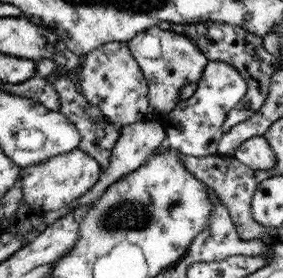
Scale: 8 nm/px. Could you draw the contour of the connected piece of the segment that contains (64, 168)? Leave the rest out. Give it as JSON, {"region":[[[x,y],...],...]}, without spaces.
{"region":[[[78,149],[54,155],[35,165],[20,168],[18,187],[28,206],[38,206],[47,215],[49,211],[62,210],[82,196],[100,176],[100,167],[88,153]]]}

